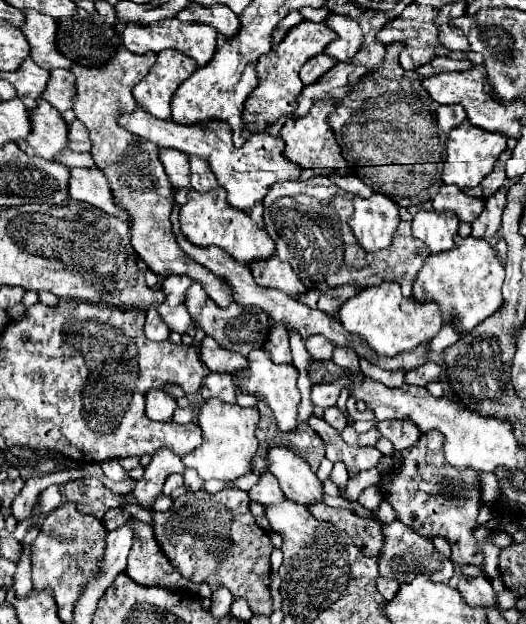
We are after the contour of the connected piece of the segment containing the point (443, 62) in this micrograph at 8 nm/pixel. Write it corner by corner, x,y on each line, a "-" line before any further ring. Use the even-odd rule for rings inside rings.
433,57
429,63
417,67
417,73
423,77
429,77
429,75
445,73
445,71
463,71
469,67
471,67
469,61
453,61
449,57

